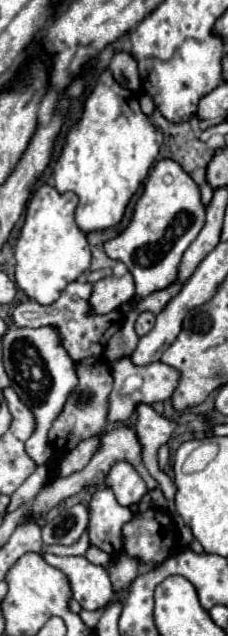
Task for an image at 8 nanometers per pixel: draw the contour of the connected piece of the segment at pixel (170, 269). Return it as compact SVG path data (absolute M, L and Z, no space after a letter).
M164 158L158 160L150 170L146 178L146 190L136 202L128 228L114 240L108 240L104 244L104 250L110 258L120 260L128 266L136 282L136 294L140 298L146 298L148 294L164 290L172 282L176 282L182 254L202 230L204 218L206 206L200 196L200 186L188 172L182 170L176 160Z

